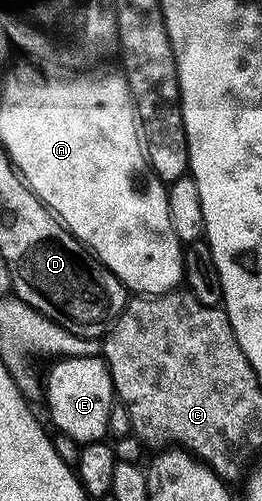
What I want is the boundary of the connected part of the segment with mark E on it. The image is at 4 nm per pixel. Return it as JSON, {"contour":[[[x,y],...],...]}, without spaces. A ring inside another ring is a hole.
{"contour":[[[99,355],[60,358],[48,372],[43,385],[43,399],[48,404],[51,427],[57,433],[69,435],[78,445],[98,444],[109,439],[112,411],[118,408],[116,387],[107,362]]]}

